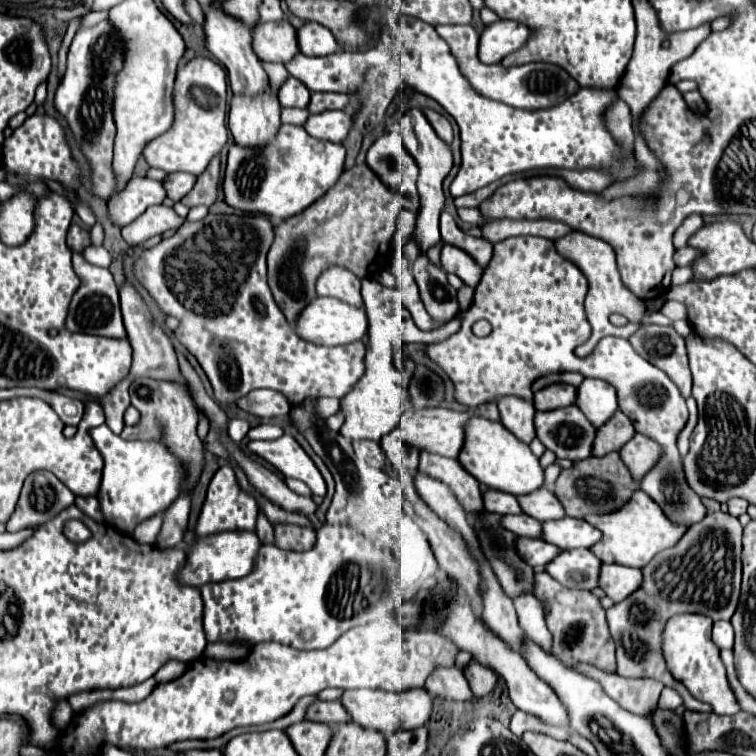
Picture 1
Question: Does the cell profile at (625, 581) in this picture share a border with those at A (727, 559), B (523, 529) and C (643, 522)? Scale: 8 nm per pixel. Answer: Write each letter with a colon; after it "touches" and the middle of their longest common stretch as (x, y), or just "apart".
A: touches (635, 590)
B: apart
C: touches (622, 565)

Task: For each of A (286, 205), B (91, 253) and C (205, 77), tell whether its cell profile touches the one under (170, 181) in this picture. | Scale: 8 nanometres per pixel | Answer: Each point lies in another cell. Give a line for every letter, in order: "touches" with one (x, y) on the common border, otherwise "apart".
A: apart
B: apart
C: touches (183, 171)

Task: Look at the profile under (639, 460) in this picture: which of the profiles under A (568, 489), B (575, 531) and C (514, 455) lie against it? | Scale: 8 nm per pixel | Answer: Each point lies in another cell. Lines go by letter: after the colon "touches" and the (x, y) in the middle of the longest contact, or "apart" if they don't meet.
A: touches (626, 467)
B: apart
C: apart

